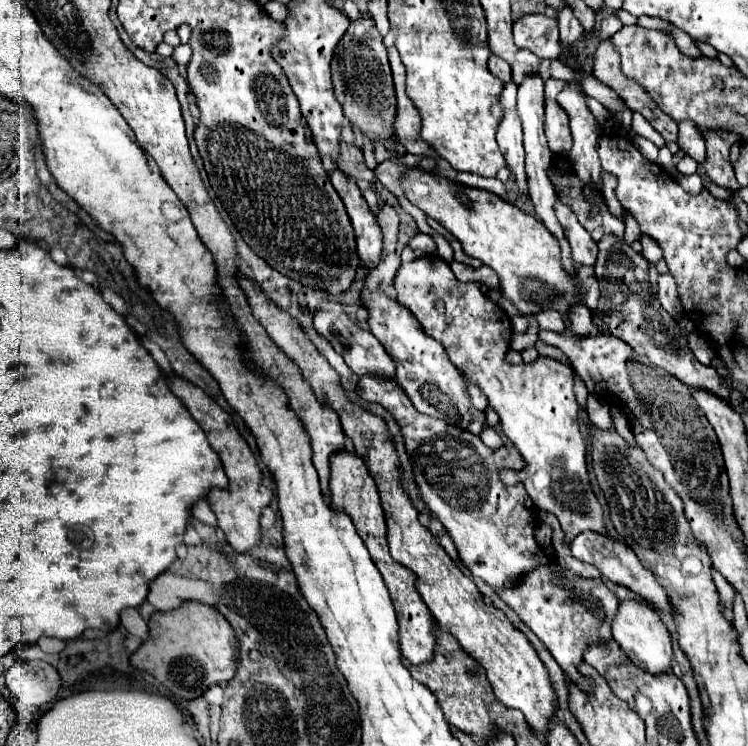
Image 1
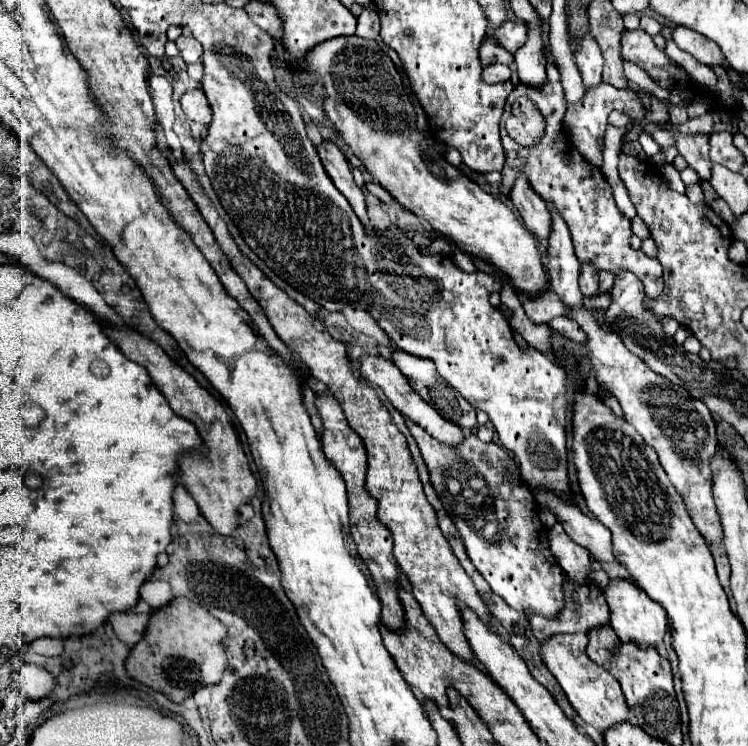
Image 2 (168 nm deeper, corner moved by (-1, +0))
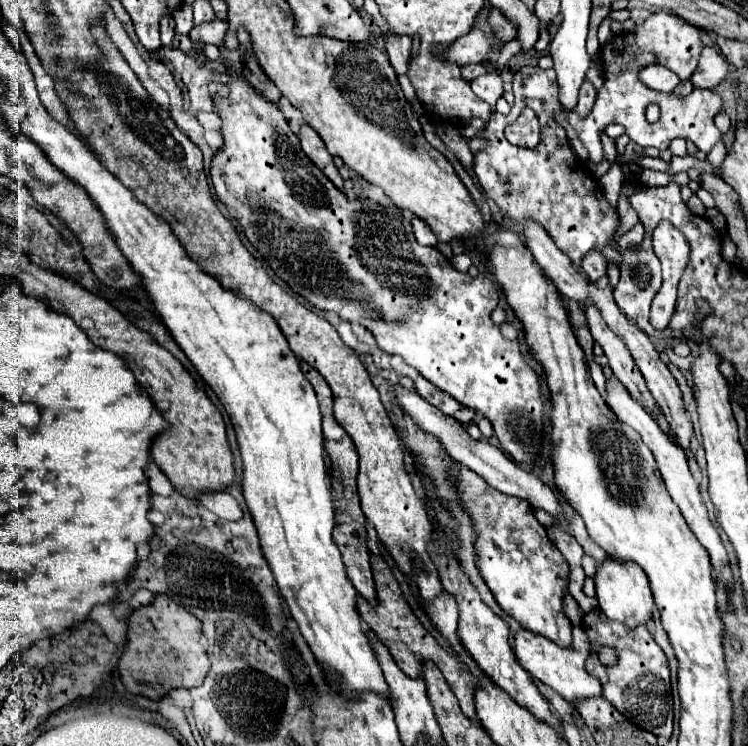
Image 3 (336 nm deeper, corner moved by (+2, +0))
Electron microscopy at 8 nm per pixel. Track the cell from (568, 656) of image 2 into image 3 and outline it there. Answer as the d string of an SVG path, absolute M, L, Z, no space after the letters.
M578 625L574 627L574 649L564 651L562 647L556 647L556 643L552 643L550 639L536 635L532 631L520 629L514 635L514 643L512 643L516 661L520 663L520 667L524 671L528 671L534 679L542 681L544 685L552 687L558 695L562 695L566 701L574 703L576 699L586 699L586 697L600 697L600 683L596 683L596 679L592 679L586 669L584 669L584 661L590 655L590 643L588 637L584 633L584 629Z

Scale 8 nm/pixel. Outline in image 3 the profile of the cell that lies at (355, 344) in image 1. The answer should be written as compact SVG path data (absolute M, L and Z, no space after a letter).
M396 387L396 399L398 399L398 405L400 405L422 429L426 429L426 431L430 431L430 433L434 433L434 435L440 437L444 449L446 449L456 461L460 461L460 463L466 465L468 469L476 471L476 473L478 473L480 477L484 477L492 487L496 487L498 491L502 491L502 493L506 493L506 495L514 495L514 497L526 499L532 507L540 507L540 509L548 511L550 515L560 515L560 513L562 513L562 507L560 507L560 503L556 501L552 489L550 489L548 485L544 485L538 475L520 469L520 467L518 467L510 457L506 457L498 447L492 447L490 443L472 439L472 437L466 433L466 429L464 429L456 419L452 419L452 417L444 415L440 409L432 407L432 405L430 405L428 401L424 401L418 393L412 393L412 391L404 389L404 387Z

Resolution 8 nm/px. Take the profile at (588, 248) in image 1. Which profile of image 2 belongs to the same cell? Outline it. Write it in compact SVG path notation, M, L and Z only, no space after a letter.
M585 261L581 263L581 273L579 273L579 285L581 285L581 291L585 297L591 297L595 295L599 283L597 283L597 267L591 263L591 261Z

